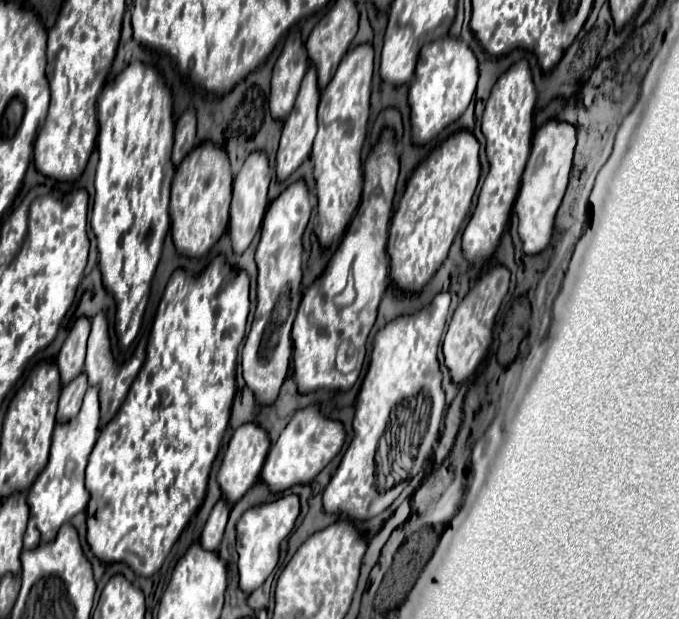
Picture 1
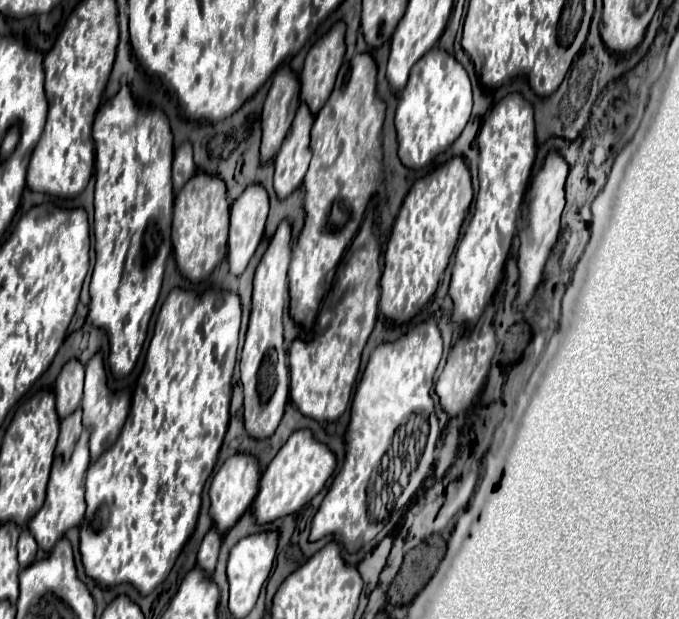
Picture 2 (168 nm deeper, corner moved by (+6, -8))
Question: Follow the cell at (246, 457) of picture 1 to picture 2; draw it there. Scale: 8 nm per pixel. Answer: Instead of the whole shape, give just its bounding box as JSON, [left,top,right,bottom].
[210,453,260,533]

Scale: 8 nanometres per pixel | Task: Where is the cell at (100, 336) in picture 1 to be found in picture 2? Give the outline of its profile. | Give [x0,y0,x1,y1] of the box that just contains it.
[82,355,130,463]

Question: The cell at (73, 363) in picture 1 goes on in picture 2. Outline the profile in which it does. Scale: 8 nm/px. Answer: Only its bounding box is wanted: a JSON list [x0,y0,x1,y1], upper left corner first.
[56,359,84,419]

